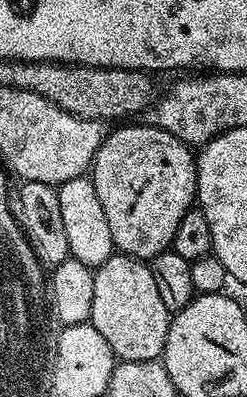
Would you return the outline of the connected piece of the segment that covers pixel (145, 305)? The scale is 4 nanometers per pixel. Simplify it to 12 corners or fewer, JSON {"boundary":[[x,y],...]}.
{"boundary":[[145,260],[94,274],[89,324],[115,358],[157,361],[172,314]]}

